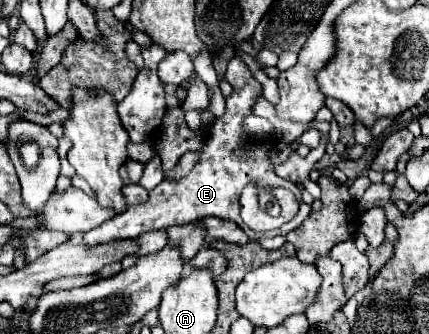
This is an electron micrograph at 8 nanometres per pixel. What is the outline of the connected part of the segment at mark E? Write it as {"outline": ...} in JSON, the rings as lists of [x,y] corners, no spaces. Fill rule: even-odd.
{"outline":[[[239,57],[231,59],[231,63],[227,67],[227,73],[225,73],[225,79],[231,83],[233,93],[227,97],[225,113],[221,117],[217,117],[209,125],[209,129],[207,129],[209,137],[207,137],[207,141],[205,141],[205,145],[201,149],[199,161],[193,167],[193,171],[181,181],[163,179],[155,189],[149,191],[149,199],[145,203],[131,205],[131,207],[127,207],[125,213],[115,215],[113,219],[101,223],[97,229],[87,231],[83,235],[85,245],[99,245],[99,243],[109,243],[109,241],[117,241],[117,239],[135,239],[135,237],[139,237],[139,235],[143,235],[147,231],[157,231],[157,229],[167,229],[167,227],[173,227],[173,225],[183,225],[183,223],[195,221],[197,217],[203,219],[203,217],[209,217],[209,215],[235,221],[255,241],[259,241],[263,237],[283,235],[287,231],[293,231],[295,227],[299,227],[305,221],[305,217],[311,213],[311,207],[301,201],[301,191],[293,183],[287,183],[287,181],[283,181],[283,185],[287,189],[293,189],[293,193],[297,195],[297,199],[301,203],[299,213],[289,223],[285,223],[277,231],[270,230],[265,233],[257,233],[257,231],[251,231],[241,221],[241,217],[239,217],[239,195],[241,195],[241,189],[249,181],[257,181],[257,185],[265,185],[265,149],[273,149],[275,139],[255,141],[255,139],[249,139],[243,133],[245,117],[249,117],[253,113],[253,105],[255,105],[257,97],[261,97],[263,87],[251,75],[251,71],[243,65],[243,61]],[[237,149],[241,149],[243,155],[235,155]]]}

